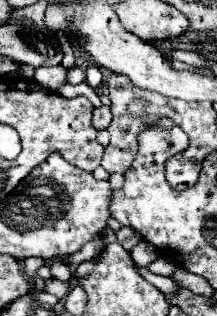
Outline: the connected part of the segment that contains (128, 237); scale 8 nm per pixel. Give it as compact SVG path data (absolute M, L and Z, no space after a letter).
M121 227L121 229L117 231L117 241L119 241L127 251L131 251L131 249L137 245L139 239L141 239L141 235L139 235L137 231L133 231L131 227Z

